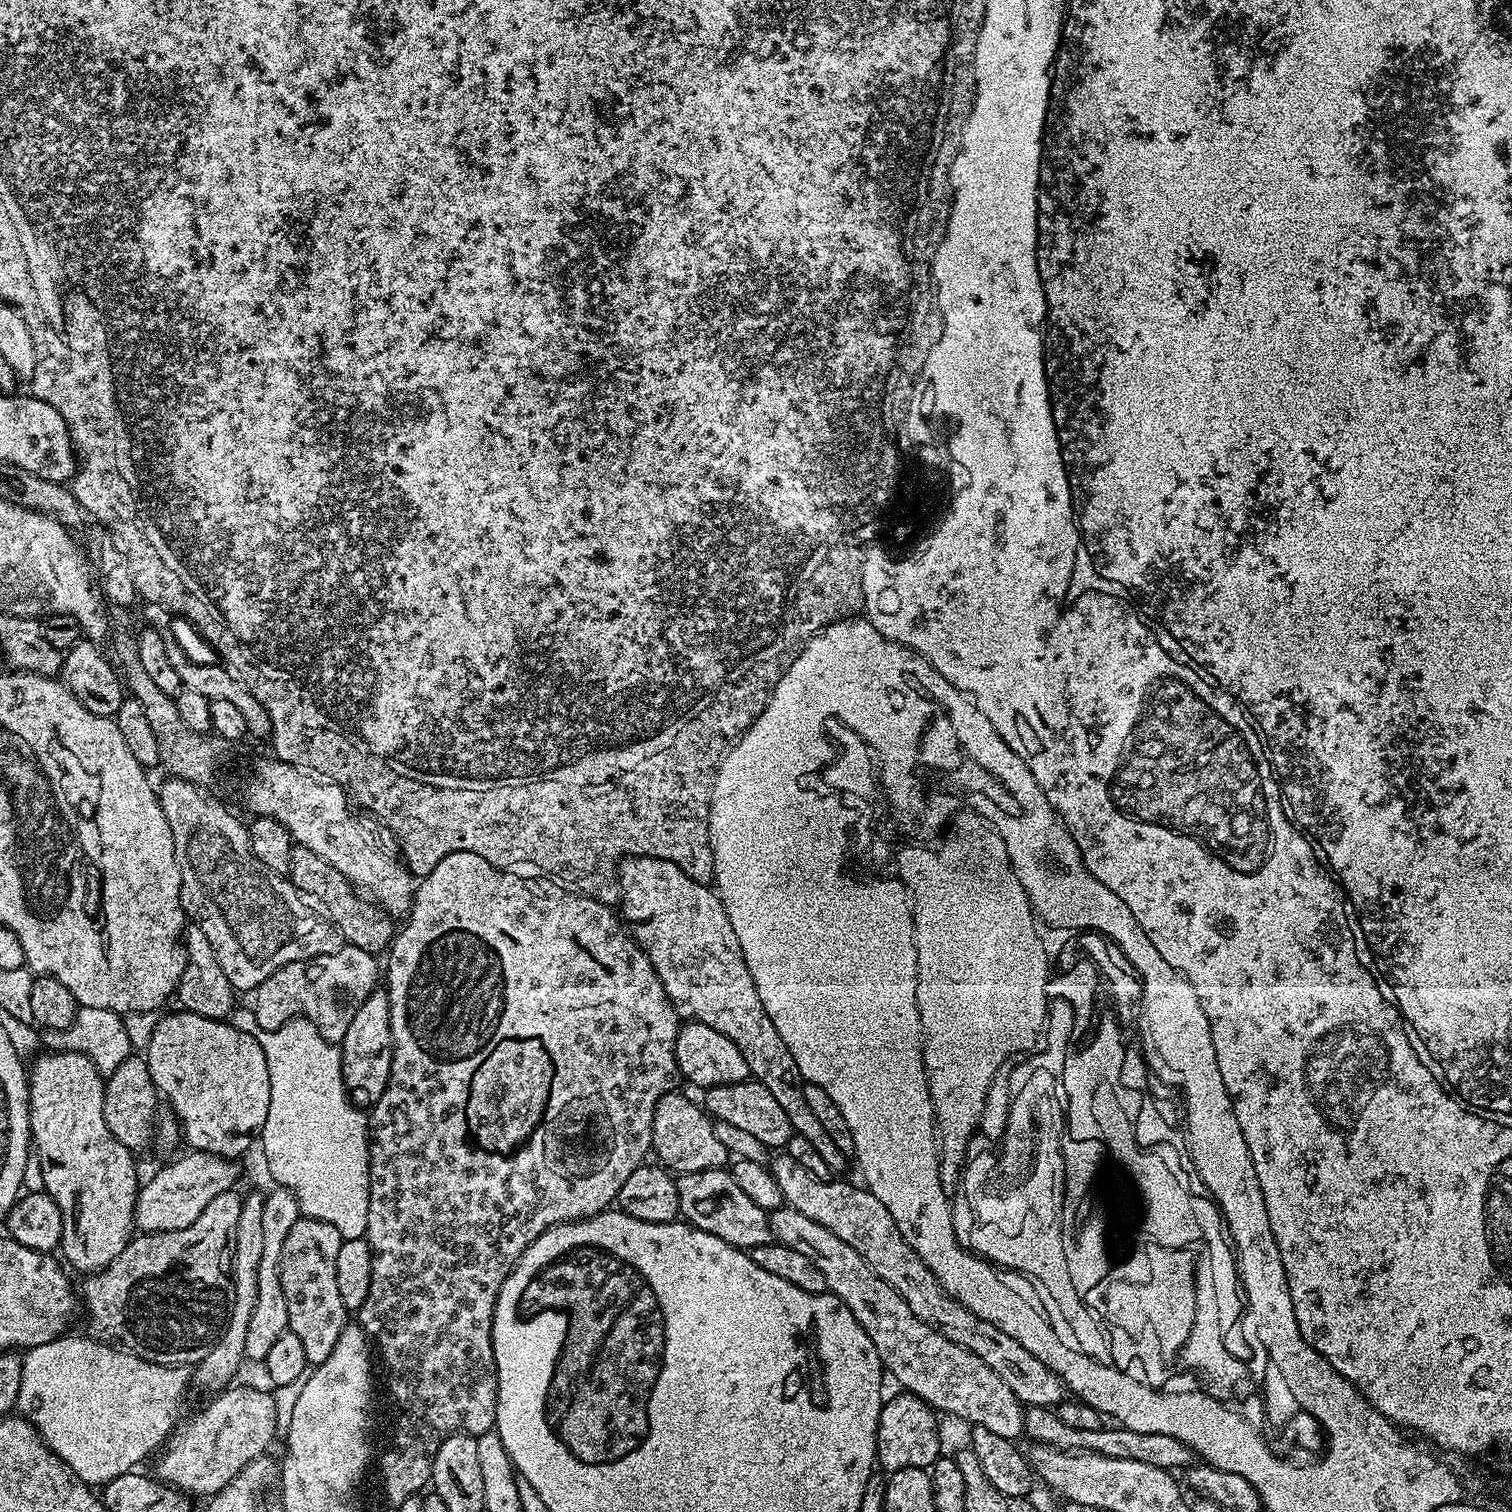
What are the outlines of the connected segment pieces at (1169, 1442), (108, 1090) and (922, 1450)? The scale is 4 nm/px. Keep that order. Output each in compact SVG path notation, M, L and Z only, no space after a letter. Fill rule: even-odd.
M1028 1408L1024 1413L1024 1436L1037 1444L1049 1444L1063 1452L1097 1452L1106 1458L1122 1458L1130 1462L1146 1462L1169 1470L1187 1470L1194 1463L1194 1453L1186 1442L1169 1438L1165 1432L1139 1432L1119 1426L1105 1426L1098 1430L1077 1430L1071 1428L1052 1408Z
M131 1054L113 1072L107 1073L104 1082L106 1126L110 1126L114 1138L118 1138L118 1142L122 1142L122 1146L134 1154L140 1154L143 1148L153 1147L158 1119L156 1100L158 1093L143 1055Z
M897 1391L897 1396L892 1396L883 1401L880 1406L878 1418L878 1430L876 1431L876 1462L885 1473L891 1474L907 1468L931 1469L932 1464L942 1454L940 1448L940 1428L936 1425L937 1413L932 1405L927 1404L922 1398L918 1398L912 1392Z

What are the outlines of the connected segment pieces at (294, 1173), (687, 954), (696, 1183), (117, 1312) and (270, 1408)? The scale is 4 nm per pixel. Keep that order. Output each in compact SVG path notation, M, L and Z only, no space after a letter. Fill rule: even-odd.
M237 1006L232 1010L230 1023L254 1036L266 1054L266 1066L270 1070L270 1114L266 1114L262 1141L269 1174L279 1187L289 1188L294 1198L298 1198L304 1216L330 1222L345 1240L361 1239L366 1230L366 1214L370 1210L368 1116L365 1109L353 1104L344 1087L339 1047L322 1038L316 1027L303 1018L286 1021L276 1032L261 1032L255 1011L251 1007Z
M625 856L618 864L618 883L622 904L624 900L624 912L628 915L630 935L650 958L681 1021L705 1024L733 1040L738 1050L742 1050L742 1058L746 1058L749 1073L758 1083L766 1086L766 1090L770 1090L770 1094L774 1094L775 1100L782 1105L786 1118L790 1118L793 1133L806 1138L806 1142L818 1150L829 1173L840 1174L847 1166L849 1157L834 1146L834 1138L826 1134L826 1126L822 1126L822 1122L814 1118L810 1106L806 1106L800 1066L794 1062L794 1058L790 1058L790 1050L786 1050L782 1034L774 1030L774 1022L770 1022L770 1014L766 1014L766 1006L762 1006L762 998L758 998L754 976L750 970L746 970L746 958L742 954L742 946L738 946L738 934L734 934L734 926L730 926L730 918L726 918L720 897L708 884L699 884L674 862L653 856Z
M715 1168L686 1172L676 1176L676 1185L680 1216L692 1227L706 1230L706 1234L714 1234L714 1238L722 1238L722 1242L745 1250L773 1243L767 1213L734 1182L731 1171Z
M233 1190L218 1194L218 1198L214 1198L214 1202L210 1202L210 1206L206 1206L206 1210L202 1210L202 1214L198 1214L198 1218L194 1218L194 1222L190 1222L190 1226L185 1228L169 1232L133 1235L132 1239L128 1241L126 1250L122 1250L122 1254L118 1254L118 1258L114 1258L114 1262L110 1262L110 1266L106 1266L101 1272L91 1273L85 1279L88 1281L84 1284L84 1292L82 1288L82 1308L83 1311L84 1308L88 1311L88 1316L92 1319L93 1330L105 1332L109 1336L105 1336L109 1341L118 1342L119 1347L155 1364L199 1365L200 1361L206 1358L206 1354L210 1354L210 1350L216 1344L216 1339L224 1331L224 1325L228 1323L228 1310L232 1303L232 1242L235 1240L238 1230L238 1216L242 1214L242 1196L241 1193L238 1193L239 1191Z
M229 1386L213 1395L216 1397L193 1418L192 1425L181 1423L169 1435L162 1451L155 1457L155 1479L182 1492L211 1498L247 1464L269 1451L276 1436L276 1404L271 1394L260 1388L236 1387Z

